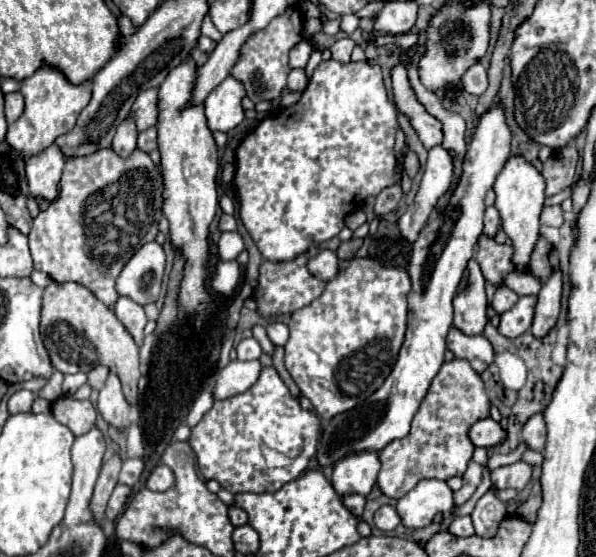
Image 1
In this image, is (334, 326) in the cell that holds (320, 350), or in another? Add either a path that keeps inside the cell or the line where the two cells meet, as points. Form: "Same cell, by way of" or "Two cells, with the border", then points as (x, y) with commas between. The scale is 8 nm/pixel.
Same cell, by way of (315, 334)

